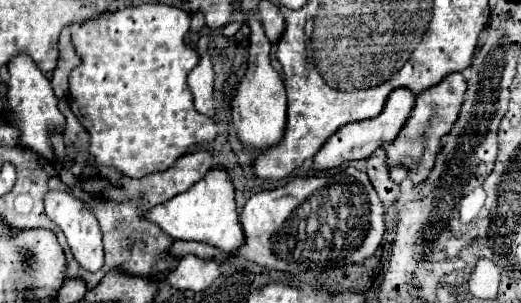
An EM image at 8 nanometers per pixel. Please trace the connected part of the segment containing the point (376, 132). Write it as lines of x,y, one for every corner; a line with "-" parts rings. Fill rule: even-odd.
399,87
393,89
385,101
383,111
373,117
373,119
365,119
359,123
349,123
345,127
341,127
337,133
333,133
333,137
329,137
329,141
325,141
325,145
319,149
319,153
315,155
315,171
329,171
339,167
343,161
353,161
353,159
367,159
377,147
381,147
385,141
391,141
401,127
405,125
405,121
409,119
409,113
415,105
415,93

